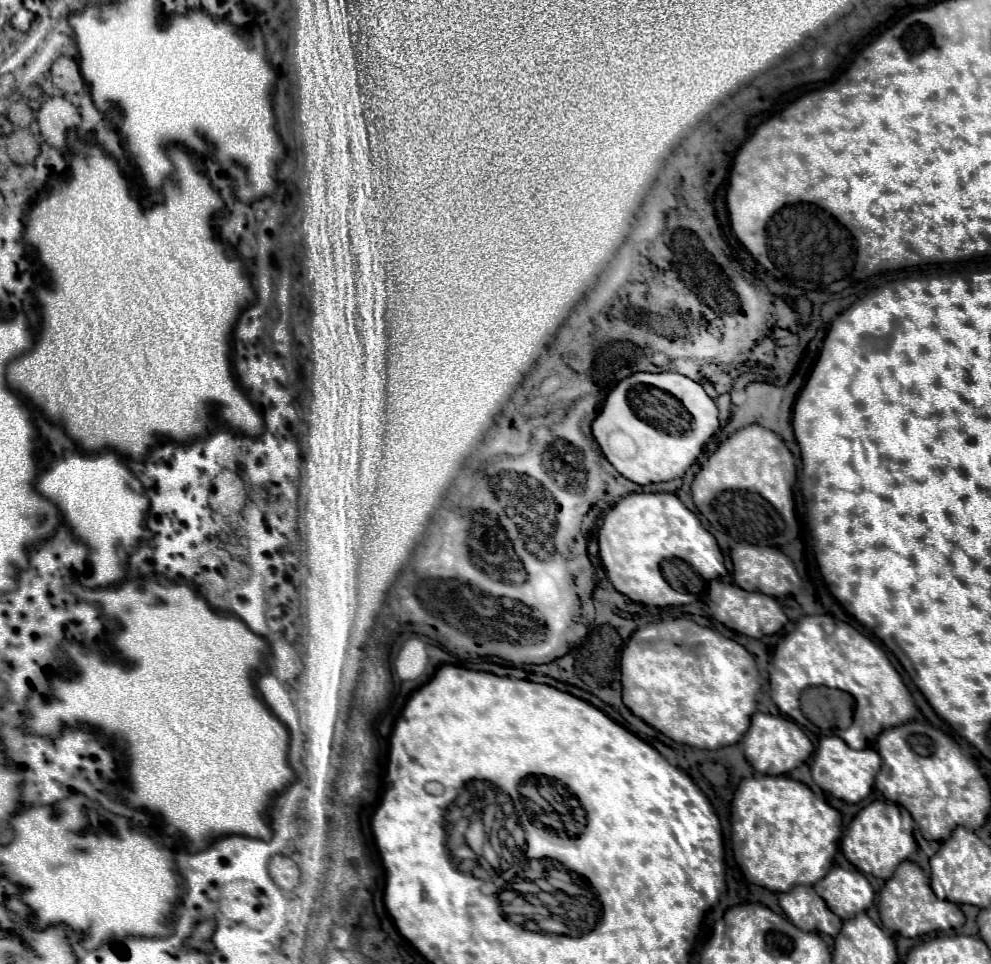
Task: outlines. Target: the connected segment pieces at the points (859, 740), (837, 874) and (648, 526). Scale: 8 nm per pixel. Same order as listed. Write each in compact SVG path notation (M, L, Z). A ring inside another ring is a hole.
M849 728L849 730L841 730L839 732L839 736L851 746L851 748L855 748L855 750L863 750L865 746L867 746L867 740L865 740L865 736L861 734L861 730L859 728Z
M839 866L831 868L823 880L815 886L817 896L825 906L837 914L841 920L853 918L859 912L865 912L873 904L873 888L861 872L843 870Z
M633 492L625 496L605 514L597 540L603 566L615 590L633 602L647 606L683 606L697 600L693 594L675 592L665 582L660 568L663 560L679 558L707 582L727 574L717 540L701 526L699 518L687 510L683 502L671 492Z

